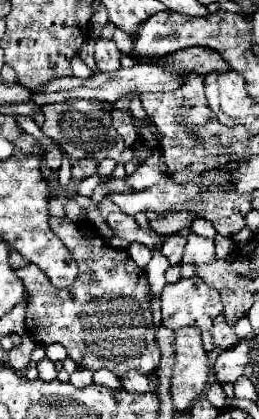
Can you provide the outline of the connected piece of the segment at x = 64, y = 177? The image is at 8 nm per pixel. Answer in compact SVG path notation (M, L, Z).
M63 151L63 160L64 160L64 166L61 166L61 168L58 171L58 180L61 185L65 186L68 184L68 182L72 179L71 176L71 161L68 155L64 153Z

